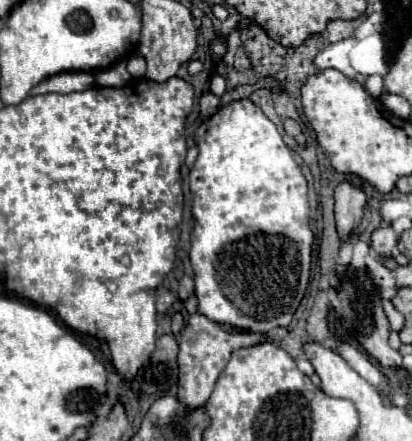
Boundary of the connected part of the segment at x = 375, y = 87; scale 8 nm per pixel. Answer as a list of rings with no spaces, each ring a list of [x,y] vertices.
[[[370,75],[368,79],[366,79],[366,91],[370,91],[370,95],[374,95],[374,97],[380,97],[382,95],[382,77],[380,75]]]

